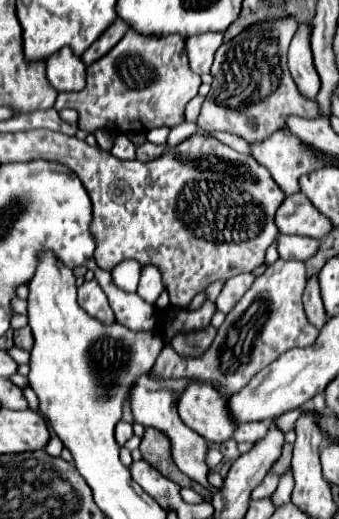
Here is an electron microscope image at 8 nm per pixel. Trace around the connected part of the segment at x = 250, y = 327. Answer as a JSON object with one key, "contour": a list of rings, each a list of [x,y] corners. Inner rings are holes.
{"contour":[[[277,260],[255,278],[253,286],[243,294],[235,308],[227,314],[225,322],[217,330],[217,338],[201,358],[183,358],[165,346],[151,370],[157,378],[199,378],[217,380],[221,384],[221,394],[235,394],[249,384],[249,380],[271,362],[275,362],[283,352],[291,348],[311,346],[317,338],[315,326],[305,318],[301,304],[301,294],[307,286],[305,264],[299,260]]]}

